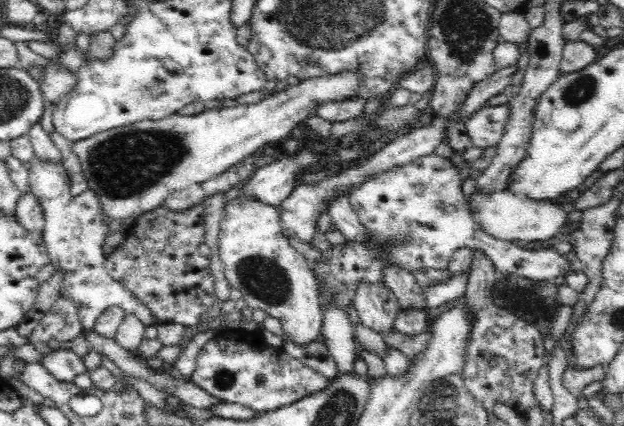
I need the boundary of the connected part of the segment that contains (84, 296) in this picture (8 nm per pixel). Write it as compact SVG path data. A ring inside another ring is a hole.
M35 157L31 161L31 168L27 171L27 182L29 182L30 192L37 198L37 202L41 206L44 217L44 230L41 233L45 250L49 254L50 263L56 269L64 271L64 280L60 289L60 295L63 295L78 309L82 329L94 329L96 319L107 309L111 307L119 307L126 314L133 314L145 327L158 326L156 317L153 312L145 306L139 299L136 299L128 289L125 289L121 283L116 282L105 272L103 267L103 259L105 259L105 244L103 241L107 236L109 220L105 215L101 214L101 203L97 202L97 195L93 191L87 189L76 197L71 196L69 191L70 173L65 169L61 162L45 162Z

